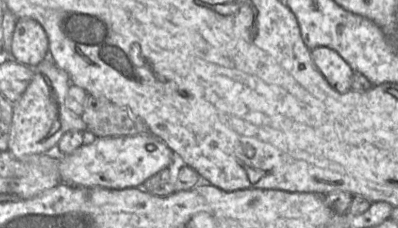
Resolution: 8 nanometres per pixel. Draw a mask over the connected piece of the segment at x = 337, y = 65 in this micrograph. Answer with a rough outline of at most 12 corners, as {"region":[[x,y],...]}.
{"region":[[333,49],[311,50],[314,65],[339,93],[352,90],[354,71]]}

